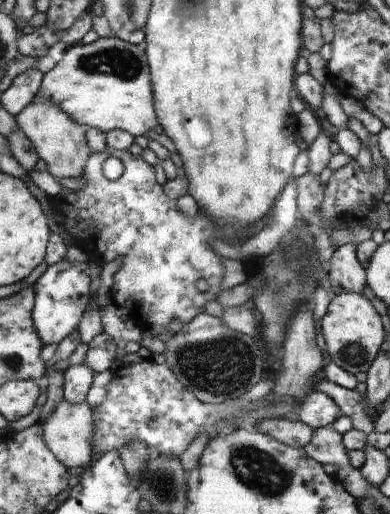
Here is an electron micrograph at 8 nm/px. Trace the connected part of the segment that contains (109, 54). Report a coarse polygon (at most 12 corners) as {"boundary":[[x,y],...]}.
{"boundary":[[146,42],[75,43],[35,101],[86,131],[161,123]]}

